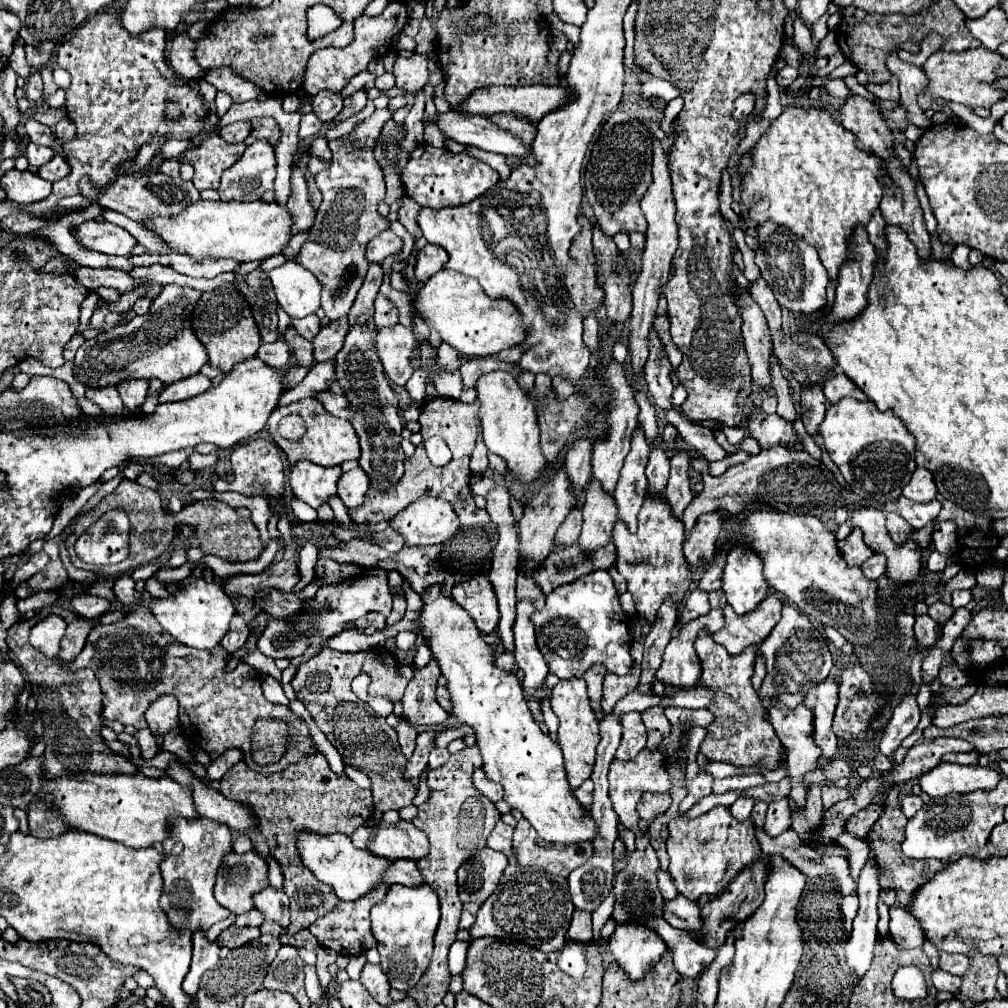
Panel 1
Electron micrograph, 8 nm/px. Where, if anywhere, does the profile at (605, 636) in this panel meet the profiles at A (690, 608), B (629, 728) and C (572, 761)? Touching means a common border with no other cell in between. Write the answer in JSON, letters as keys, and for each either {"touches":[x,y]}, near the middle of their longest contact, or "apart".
{"A":"apart","B":"apart","C":{"touches":[571,678]}}

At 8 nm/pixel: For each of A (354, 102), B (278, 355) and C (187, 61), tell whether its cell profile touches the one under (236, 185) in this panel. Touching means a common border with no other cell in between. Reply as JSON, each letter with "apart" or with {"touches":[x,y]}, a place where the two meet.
{"A":"apart","B":"apart","C":"apart"}

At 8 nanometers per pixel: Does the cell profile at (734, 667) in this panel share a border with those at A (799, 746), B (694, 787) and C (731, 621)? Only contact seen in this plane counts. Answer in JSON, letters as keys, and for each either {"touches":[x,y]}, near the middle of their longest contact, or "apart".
{"A":{"touches":[774,733]},"B":{"touches":[704,757]},"C":{"touches":[728,651]}}

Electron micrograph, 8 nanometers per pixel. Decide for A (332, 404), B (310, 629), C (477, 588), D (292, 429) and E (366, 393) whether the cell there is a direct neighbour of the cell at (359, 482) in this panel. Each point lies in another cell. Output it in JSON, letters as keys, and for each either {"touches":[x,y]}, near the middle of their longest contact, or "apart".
{"A":"apart","B":"apart","C":"apart","D":"apart","E":{"touches":[365,474]}}

